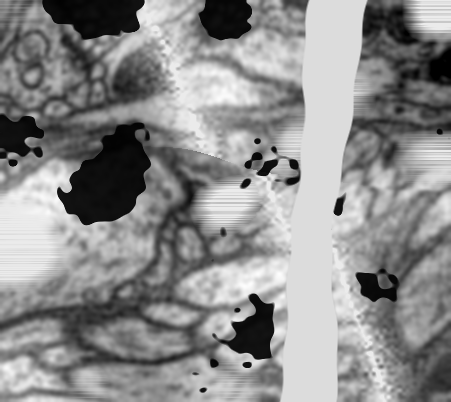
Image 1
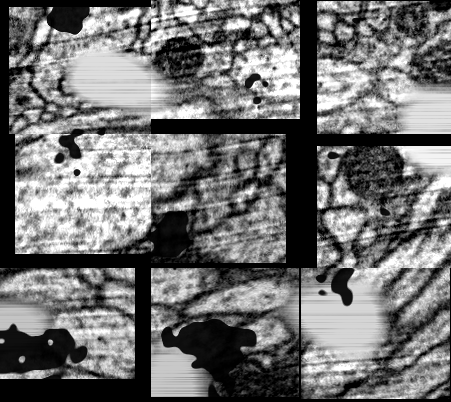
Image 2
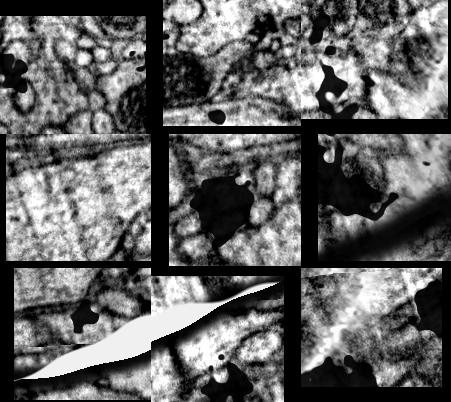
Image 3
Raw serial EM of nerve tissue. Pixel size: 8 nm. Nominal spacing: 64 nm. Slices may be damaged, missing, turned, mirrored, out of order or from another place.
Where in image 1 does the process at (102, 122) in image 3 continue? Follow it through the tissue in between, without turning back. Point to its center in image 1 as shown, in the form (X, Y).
(99, 93)

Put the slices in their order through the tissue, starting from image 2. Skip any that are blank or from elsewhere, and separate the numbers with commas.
2, 3, 1

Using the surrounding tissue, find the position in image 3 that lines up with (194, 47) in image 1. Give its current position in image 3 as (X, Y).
(242, 83)

